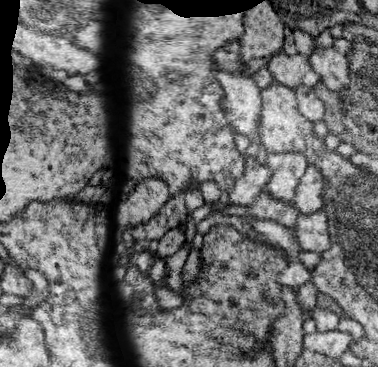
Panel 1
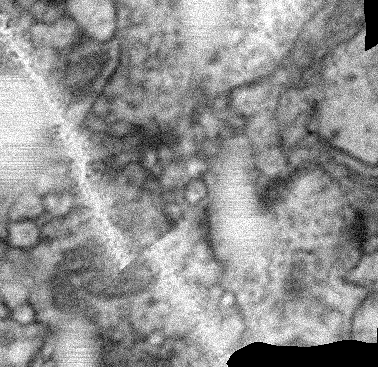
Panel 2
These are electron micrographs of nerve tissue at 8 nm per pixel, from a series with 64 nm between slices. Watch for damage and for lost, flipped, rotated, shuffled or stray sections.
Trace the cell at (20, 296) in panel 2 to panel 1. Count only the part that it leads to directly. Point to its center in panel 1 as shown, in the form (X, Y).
(325, 321)

